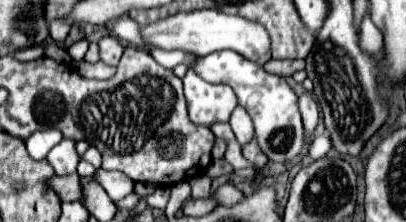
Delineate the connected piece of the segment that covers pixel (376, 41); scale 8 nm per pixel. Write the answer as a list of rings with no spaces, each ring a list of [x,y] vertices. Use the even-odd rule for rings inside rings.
[[[370,16],[362,20],[362,32],[360,32],[360,46],[364,52],[370,52],[372,56],[382,50],[382,34],[380,30],[372,24]]]

